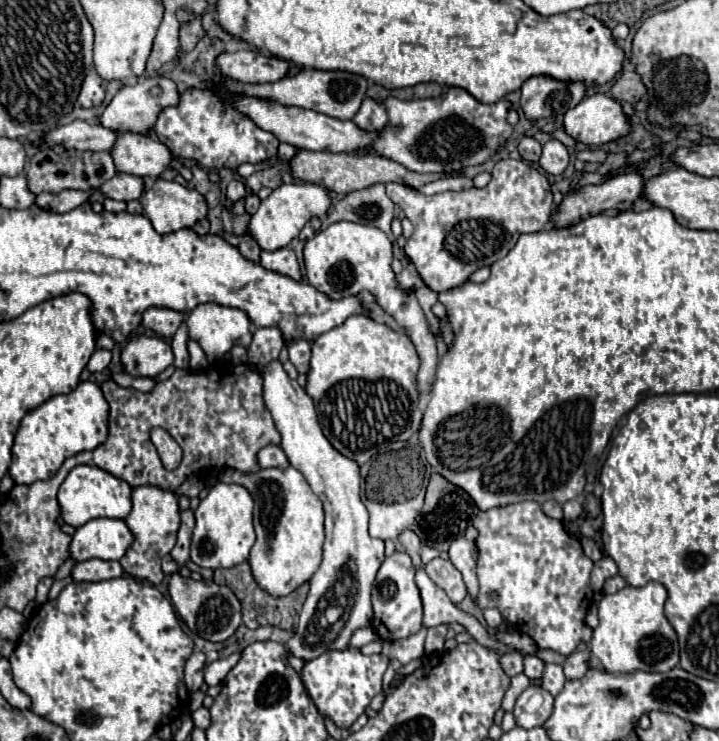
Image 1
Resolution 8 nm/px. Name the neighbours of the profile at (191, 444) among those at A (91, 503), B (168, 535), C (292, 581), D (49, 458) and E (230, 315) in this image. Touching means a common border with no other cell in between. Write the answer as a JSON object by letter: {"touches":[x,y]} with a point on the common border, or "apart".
{"A":{"touches":[112,474]},"B":{"touches":[154,486]},"C":{"touches":[239,470]},"D":{"touches":[107,420]},"E":{"touches":[218,359]}}

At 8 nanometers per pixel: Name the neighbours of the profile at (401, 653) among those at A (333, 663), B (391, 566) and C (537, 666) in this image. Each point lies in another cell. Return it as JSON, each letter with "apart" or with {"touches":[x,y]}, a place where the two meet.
{"A":{"touches":[386,656]},"B":{"touches":[404,637]},"C":"apart"}

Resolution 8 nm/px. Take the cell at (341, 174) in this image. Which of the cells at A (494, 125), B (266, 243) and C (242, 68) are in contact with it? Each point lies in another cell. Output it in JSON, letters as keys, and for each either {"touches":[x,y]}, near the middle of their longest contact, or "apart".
{"A":{"touches":[405,166]},"B":{"touches":[315,184]},"C":"apart"}

